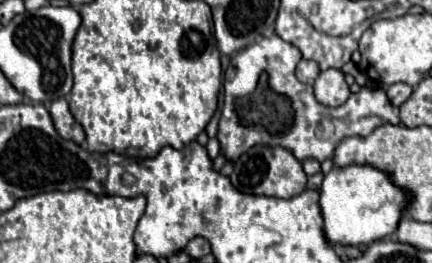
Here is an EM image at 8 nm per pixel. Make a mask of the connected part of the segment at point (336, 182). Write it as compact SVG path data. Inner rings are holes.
M352 164L344 168L332 168L320 190L320 206L324 216L326 238L334 244L366 246L380 238L388 238L396 232L402 216L410 206L410 194L396 186L388 174L368 164Z

